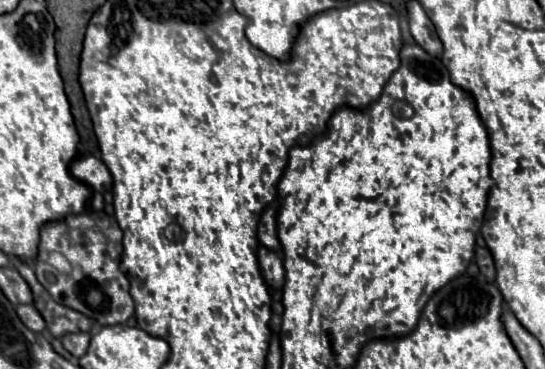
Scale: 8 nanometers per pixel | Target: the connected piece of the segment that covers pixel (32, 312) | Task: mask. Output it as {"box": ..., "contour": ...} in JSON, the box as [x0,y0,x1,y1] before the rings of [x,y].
{"box":[16,305,44,333],"contour":[[[18,305],[18,307],[16,307],[16,313],[18,313],[18,317],[22,319],[22,323],[24,323],[28,329],[32,329],[32,331],[36,331],[36,333],[44,331],[44,319],[42,319],[42,315],[36,311],[34,305]]]}

